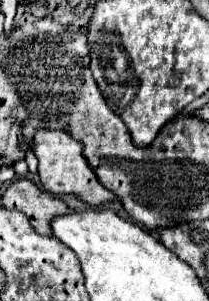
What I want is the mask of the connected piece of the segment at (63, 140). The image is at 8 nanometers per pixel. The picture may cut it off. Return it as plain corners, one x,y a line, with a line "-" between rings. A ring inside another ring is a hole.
38,131
36,137
34,137
34,155
38,157
40,165
38,165
38,175
40,175
40,181
44,185
44,189
48,193
54,193
54,195
76,195
78,199
82,199
84,203
96,207
96,205
104,205
104,203
110,203
116,199
116,195
106,189
104,185
100,185
100,181
96,179
96,175
92,173
92,169
88,167
84,155
82,155
82,145
72,139
68,133
64,131

